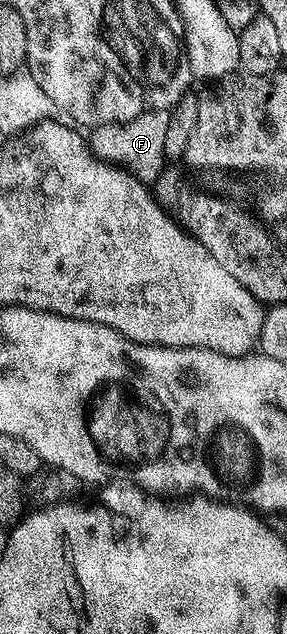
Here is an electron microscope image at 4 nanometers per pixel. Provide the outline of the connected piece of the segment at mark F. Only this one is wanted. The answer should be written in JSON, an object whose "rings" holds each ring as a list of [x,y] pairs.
{"rings":[[[142,111],[132,121],[109,123],[93,128],[88,142],[94,158],[113,164],[134,175],[142,183],[153,185],[158,182],[163,167],[167,166],[168,156],[164,153],[164,136],[168,133],[170,111]]]}

